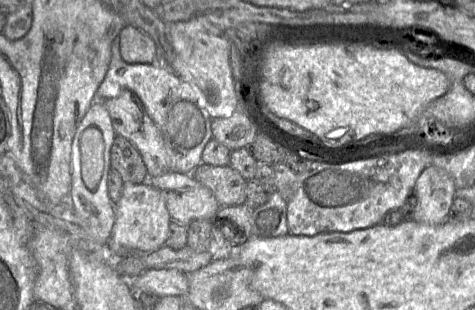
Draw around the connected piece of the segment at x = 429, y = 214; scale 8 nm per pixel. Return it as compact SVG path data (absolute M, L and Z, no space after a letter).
M436 166L425 168L413 188L416 210L413 221L427 225L439 225L449 218L450 208L456 197L453 178Z

